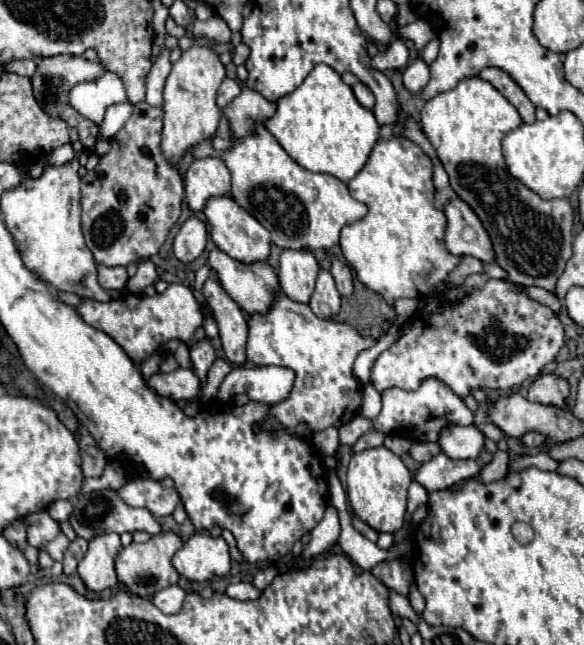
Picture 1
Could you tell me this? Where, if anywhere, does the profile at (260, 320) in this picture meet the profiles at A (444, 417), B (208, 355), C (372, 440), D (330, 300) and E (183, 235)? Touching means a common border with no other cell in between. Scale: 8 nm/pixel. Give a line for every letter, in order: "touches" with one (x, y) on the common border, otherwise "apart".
A: touches (348, 421)
B: apart
C: apart
D: touches (315, 313)
E: apart

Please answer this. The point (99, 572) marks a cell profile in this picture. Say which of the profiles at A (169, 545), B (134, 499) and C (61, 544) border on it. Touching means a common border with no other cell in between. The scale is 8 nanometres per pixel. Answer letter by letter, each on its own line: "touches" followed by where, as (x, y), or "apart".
A: touches (115, 568)
B: apart
C: apart

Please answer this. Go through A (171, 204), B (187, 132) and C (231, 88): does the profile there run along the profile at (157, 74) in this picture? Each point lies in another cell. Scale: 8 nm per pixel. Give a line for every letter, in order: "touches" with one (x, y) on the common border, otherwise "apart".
A: touches (152, 105)
B: touches (164, 84)
C: apart

